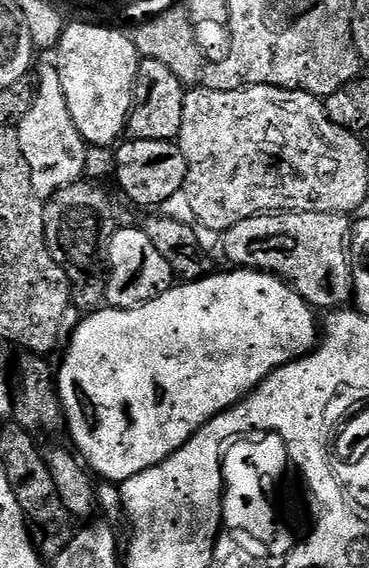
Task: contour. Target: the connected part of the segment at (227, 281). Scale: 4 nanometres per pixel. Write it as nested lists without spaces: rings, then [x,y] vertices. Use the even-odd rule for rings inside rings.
[[[228,268],[225,274],[213,272],[206,278],[199,278],[196,282],[184,282],[173,285],[171,290],[150,300],[141,306],[135,306],[129,310],[113,310],[111,308],[97,308],[85,313],[84,318],[76,326],[72,339],[68,342],[68,351],[64,354],[64,363],[56,374],[56,389],[60,391],[60,407],[64,409],[64,421],[66,434],[72,437],[71,445],[75,453],[86,463],[87,469],[93,475],[104,477],[108,484],[122,484],[138,472],[144,472],[146,468],[156,466],[162,460],[166,460],[190,436],[200,431],[215,414],[228,410],[235,402],[245,398],[248,393],[256,389],[259,382],[266,376],[270,376],[278,368],[282,368],[291,362],[297,362],[299,358],[305,358],[311,350],[316,349],[318,341],[318,318],[313,307],[307,300],[298,296],[298,292],[292,289],[287,282],[276,277],[275,274],[266,274],[262,270],[246,270],[243,268]]]

